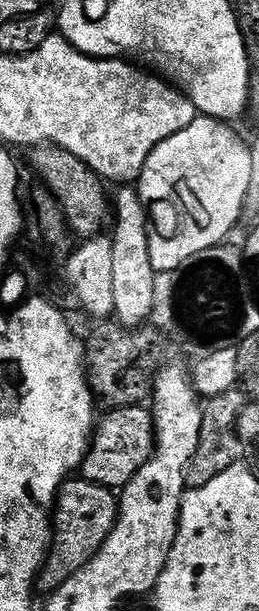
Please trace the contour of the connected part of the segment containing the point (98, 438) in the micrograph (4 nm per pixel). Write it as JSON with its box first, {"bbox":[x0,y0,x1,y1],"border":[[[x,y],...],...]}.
{"bbox":[82,407,156,487],"border":[[[129,407],[127,409],[114,409],[105,412],[105,417],[99,418],[95,426],[92,440],[88,446],[88,454],[84,456],[82,466],[83,480],[93,481],[95,485],[107,485],[109,487],[123,487],[130,479],[134,479],[137,471],[156,452],[156,427],[152,420],[151,412],[144,407]]]}

